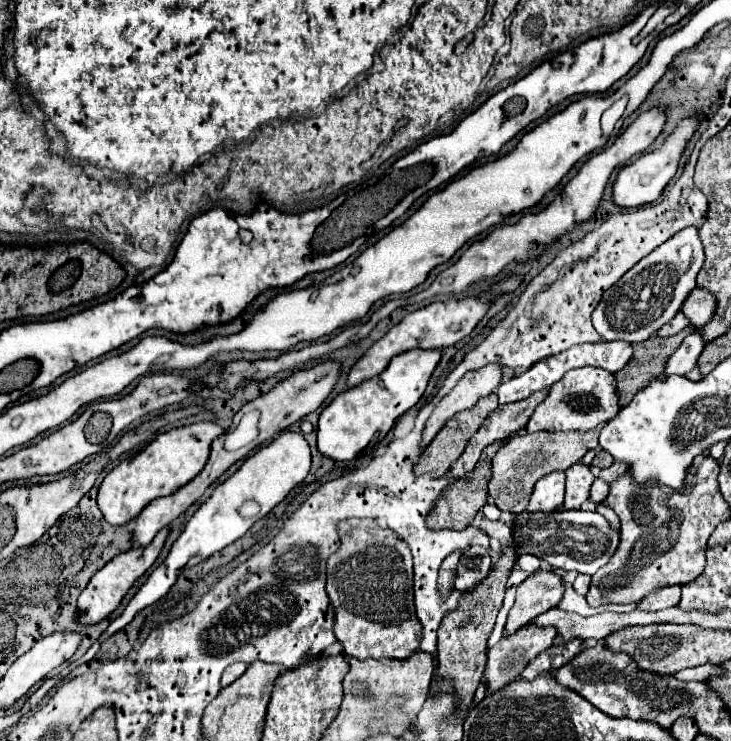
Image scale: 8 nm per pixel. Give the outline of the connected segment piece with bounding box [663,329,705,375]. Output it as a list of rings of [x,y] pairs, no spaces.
[[[699,329],[693,331],[691,335],[687,335],[685,341],[681,343],[681,347],[667,361],[667,367],[663,373],[665,375],[687,375],[695,367],[699,355],[703,351],[703,345],[705,345],[703,333]]]

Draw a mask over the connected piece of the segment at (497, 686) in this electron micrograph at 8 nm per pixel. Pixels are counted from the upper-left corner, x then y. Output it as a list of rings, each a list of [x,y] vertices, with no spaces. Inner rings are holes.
[[[525,625],[519,631],[503,637],[495,647],[489,649],[487,653],[487,665],[483,671],[483,683],[487,685],[487,689],[491,691],[501,691],[503,687],[507,687],[513,679],[521,677],[523,667],[527,667],[527,663],[531,659],[535,659],[539,653],[543,653],[545,649],[549,649],[553,645],[553,639],[557,637],[553,627],[537,627],[537,625]]]

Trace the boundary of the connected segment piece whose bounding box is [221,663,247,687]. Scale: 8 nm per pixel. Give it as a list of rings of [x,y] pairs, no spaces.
[[[233,663],[233,665],[229,665],[229,667],[225,669],[223,677],[221,677],[221,685],[227,687],[227,685],[233,683],[235,679],[239,679],[239,677],[245,673],[245,669],[247,669],[247,663]]]

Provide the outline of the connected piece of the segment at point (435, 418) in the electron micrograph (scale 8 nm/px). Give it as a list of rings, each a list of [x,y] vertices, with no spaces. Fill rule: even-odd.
[[[491,363],[487,367],[463,375],[457,387],[437,403],[433,415],[425,425],[421,447],[427,447],[431,443],[431,439],[439,433],[439,429],[447,423],[447,419],[451,419],[455,413],[463,409],[471,409],[477,403],[477,399],[493,393],[501,385],[501,371],[503,367],[499,367],[499,363]]]

